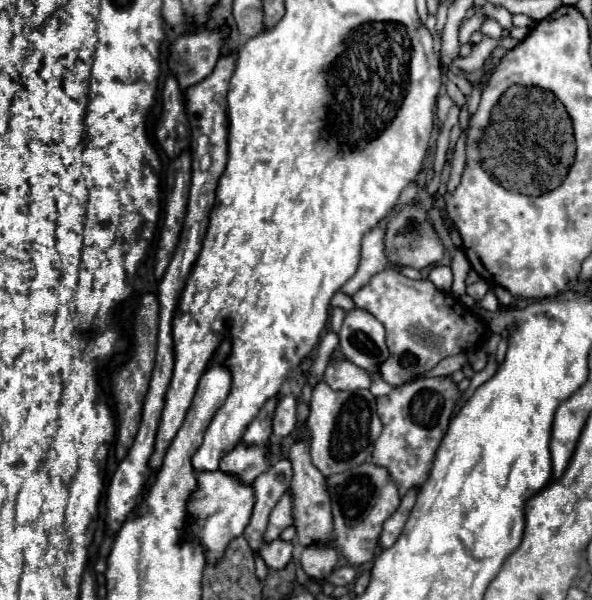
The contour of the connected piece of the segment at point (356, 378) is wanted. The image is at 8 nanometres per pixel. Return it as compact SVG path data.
M331 360L323 374L323 382L333 390L359 390L369 388L371 376L349 360Z

